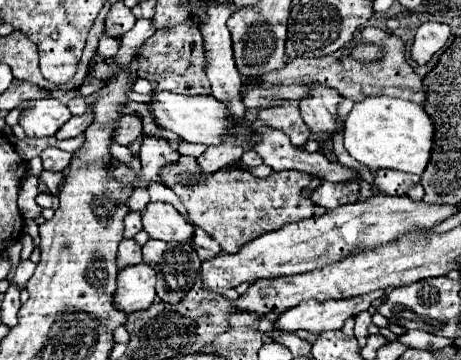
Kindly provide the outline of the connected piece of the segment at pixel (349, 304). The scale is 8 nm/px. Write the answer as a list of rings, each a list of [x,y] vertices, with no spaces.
[[[376,291],[376,293],[350,297],[350,299],[328,299],[328,301],[310,299],[292,307],[290,311],[284,311],[276,321],[276,329],[288,333],[294,333],[298,329],[306,329],[312,333],[342,329],[344,321],[350,315],[366,311],[372,305],[372,301],[376,301],[382,295],[384,295],[382,291]]]

